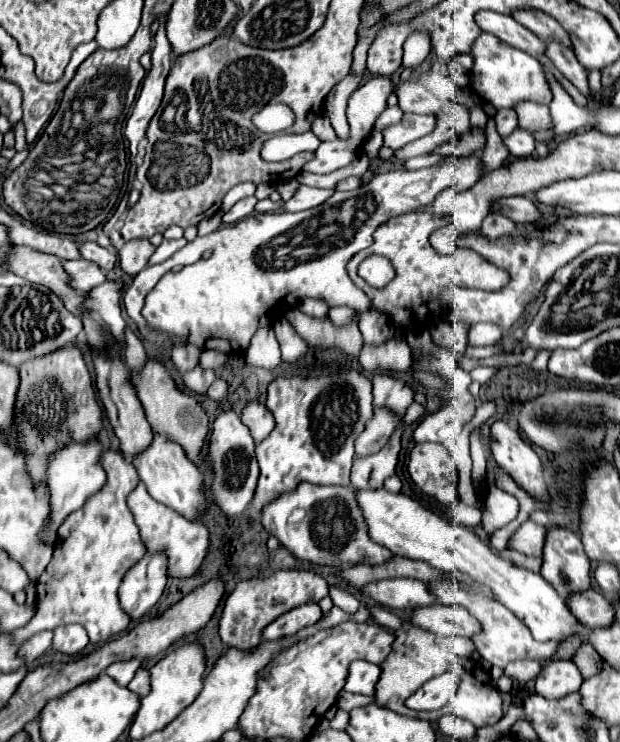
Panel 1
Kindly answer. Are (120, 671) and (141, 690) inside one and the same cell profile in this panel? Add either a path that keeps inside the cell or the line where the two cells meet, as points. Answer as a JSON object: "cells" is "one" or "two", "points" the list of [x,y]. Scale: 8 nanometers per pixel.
{"cells":"two","points":[[127,687],[129,685],[129,682],[131,682],[131,680],[135,677],[137,670],[141,667]]}

